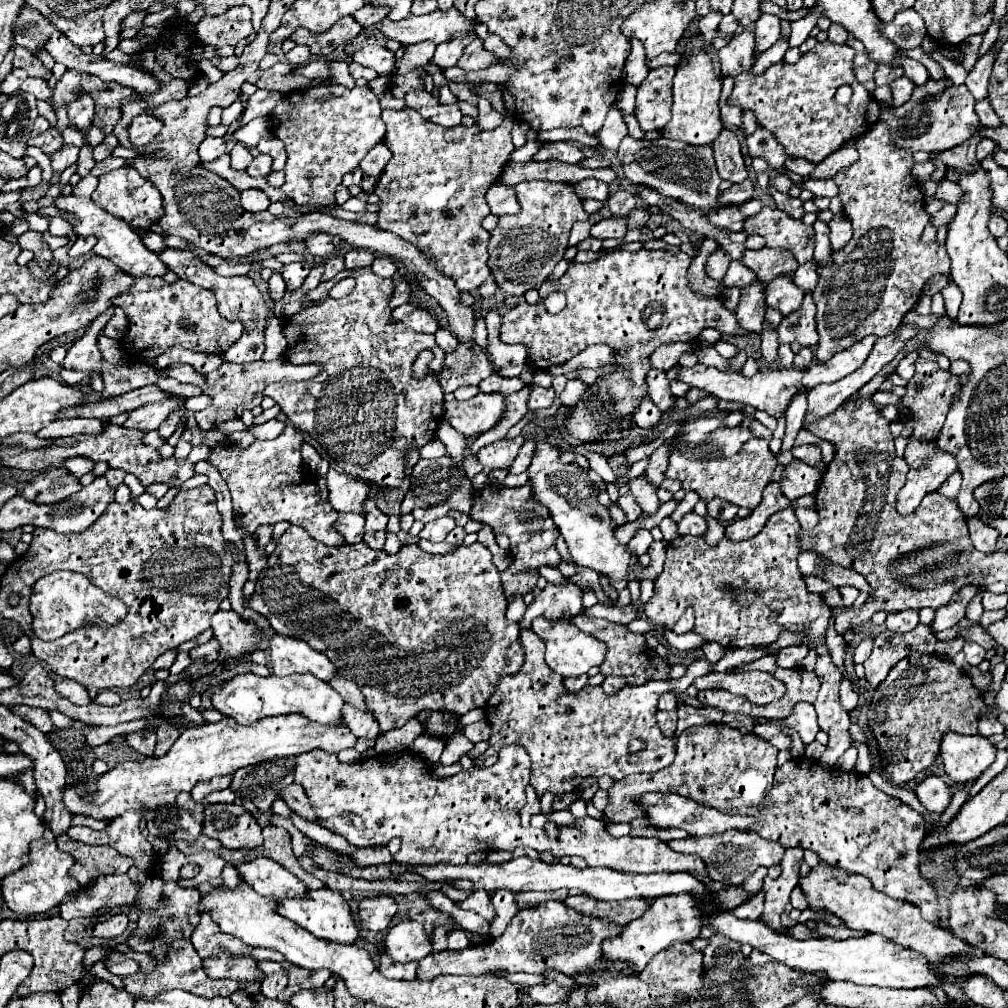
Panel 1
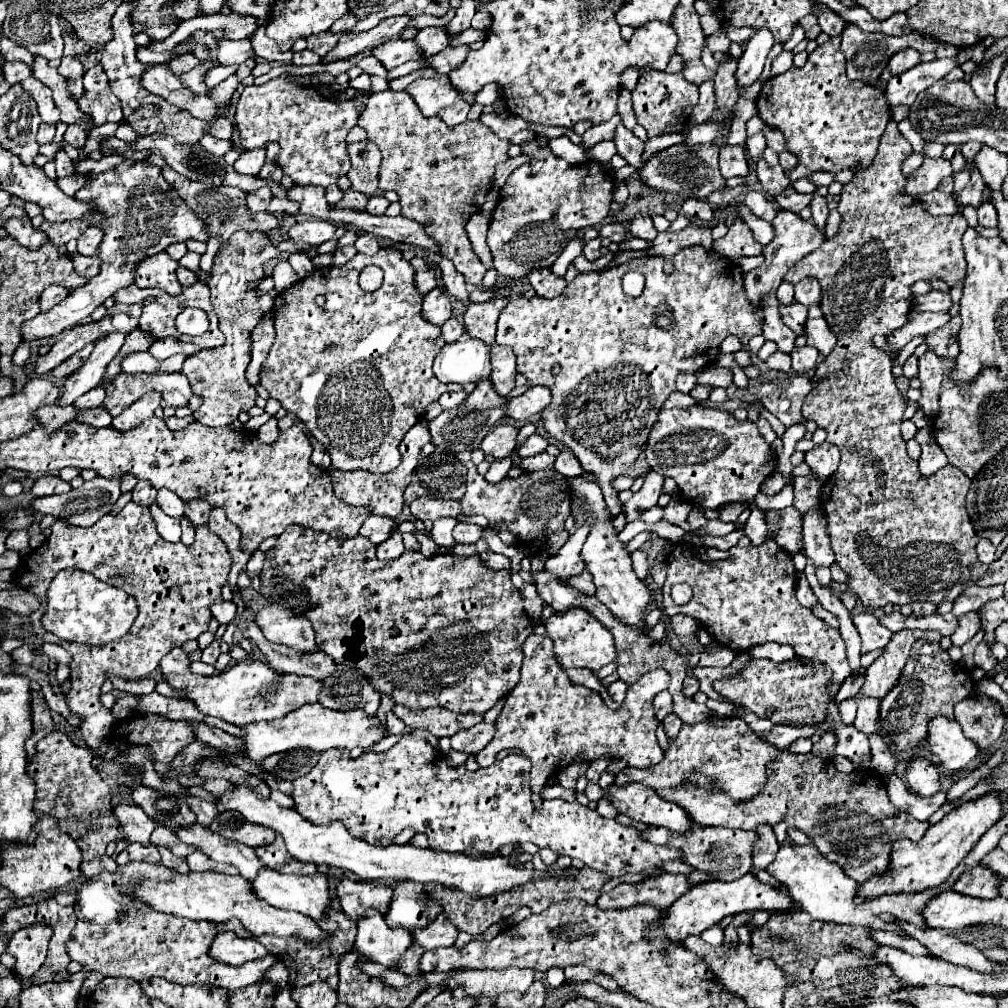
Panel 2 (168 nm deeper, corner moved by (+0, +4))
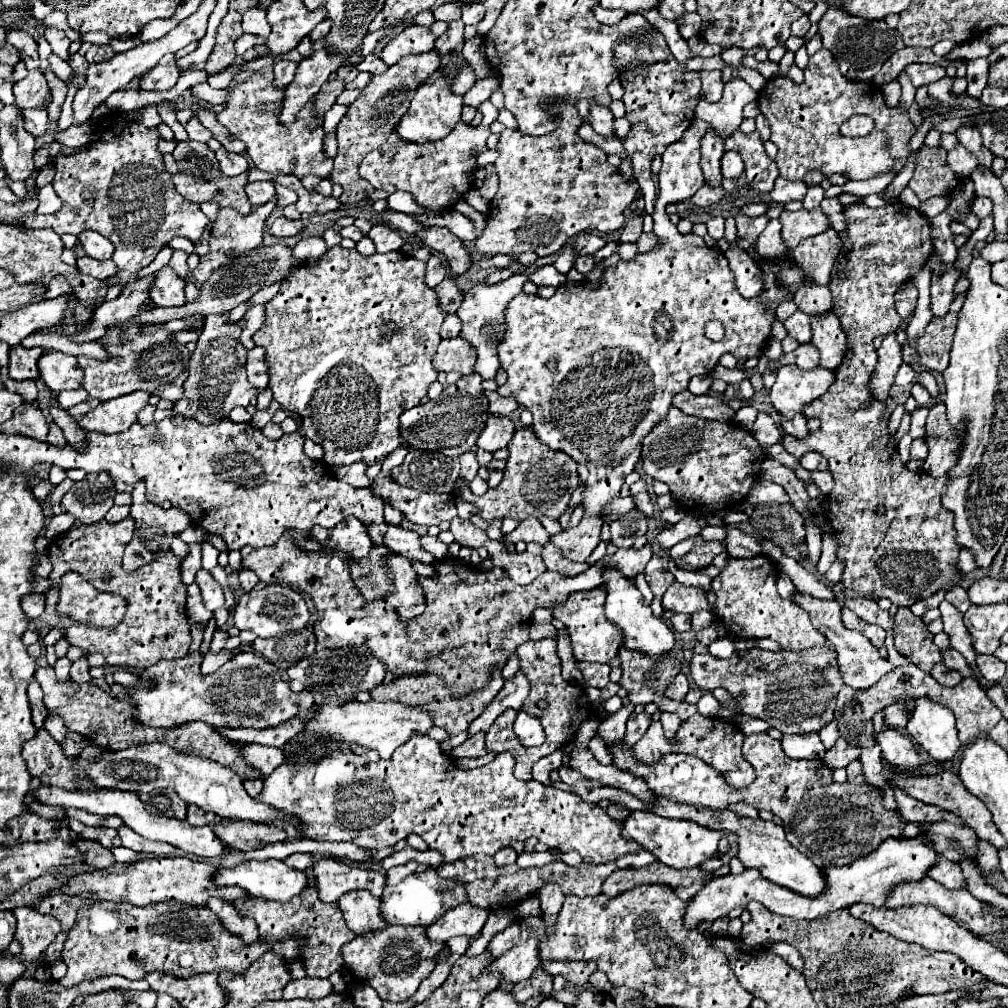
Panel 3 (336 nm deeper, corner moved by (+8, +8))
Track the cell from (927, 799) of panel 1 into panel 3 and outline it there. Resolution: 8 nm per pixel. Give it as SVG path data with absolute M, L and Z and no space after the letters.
M886 728L876 734L876 742L882 748L882 758L890 762L892 766L904 768L914 772L920 764L920 756L912 744L910 738L906 738L902 732L894 728Z

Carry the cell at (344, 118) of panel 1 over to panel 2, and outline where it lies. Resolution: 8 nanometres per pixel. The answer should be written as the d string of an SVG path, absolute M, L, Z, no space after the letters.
M278 76L266 84L244 88L236 106L234 122L244 150L252 150L252 142L280 142L282 150L276 164L294 184L328 188L350 170L346 134L356 126L368 96L368 92L358 90L352 100L336 102L324 98L314 86L298 86L286 76Z

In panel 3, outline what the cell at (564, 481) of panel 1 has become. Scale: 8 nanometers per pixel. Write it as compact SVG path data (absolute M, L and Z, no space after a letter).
M606 570L604 572L604 578L606 578L606 604L604 604L604 610L606 610L606 616L610 622L614 622L618 628L622 628L624 632L624 646L630 650L636 650L636 652L644 652L646 656L652 656L652 658L660 658L664 652L672 652L674 648L674 632L670 630L670 626L666 626L660 618L656 618L650 610L648 604L644 604L644 598L642 594L638 592L638 588L622 576L620 570Z

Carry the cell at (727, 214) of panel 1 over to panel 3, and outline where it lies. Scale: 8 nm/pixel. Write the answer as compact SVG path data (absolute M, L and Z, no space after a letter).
M770 220L766 230L758 236L756 252L768 260L776 260L788 252L788 248L784 246L784 240L780 238L780 222L778 220Z

